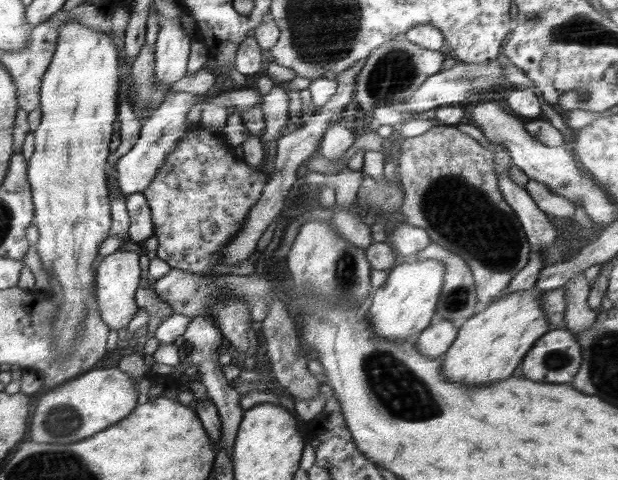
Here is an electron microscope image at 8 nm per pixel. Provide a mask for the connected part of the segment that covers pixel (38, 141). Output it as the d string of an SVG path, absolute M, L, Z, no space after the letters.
M69 21L60 28L56 53L40 85L41 121L33 132L34 152L29 160L29 183L32 184L36 215L33 225L39 232L37 253L49 275L51 294L57 298L59 313L55 317L55 350L73 352L73 342L85 322L89 296L95 298L96 271L92 263L100 244L112 229L112 201L109 199L107 157L119 105L119 53L109 34L94 31Z

